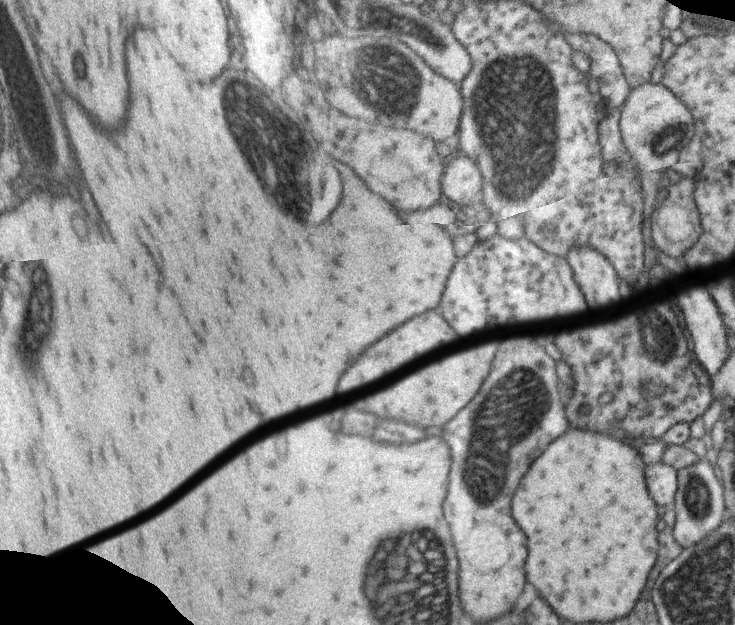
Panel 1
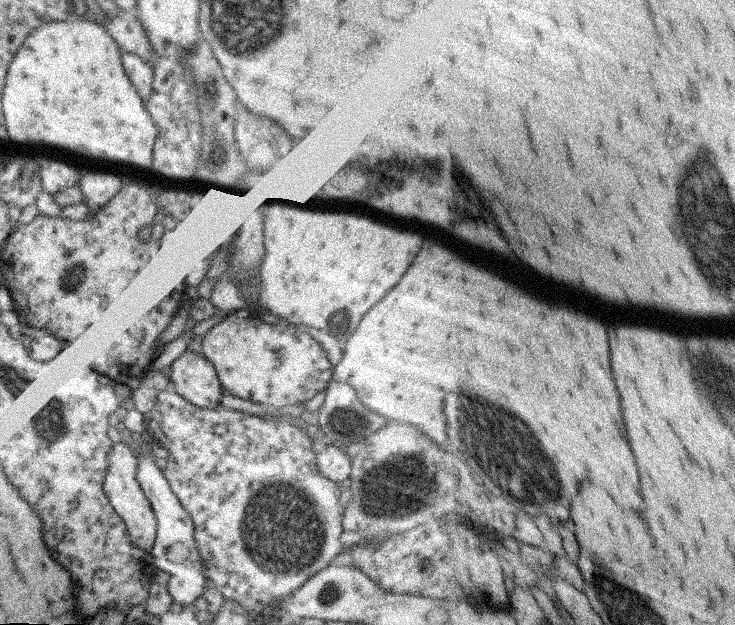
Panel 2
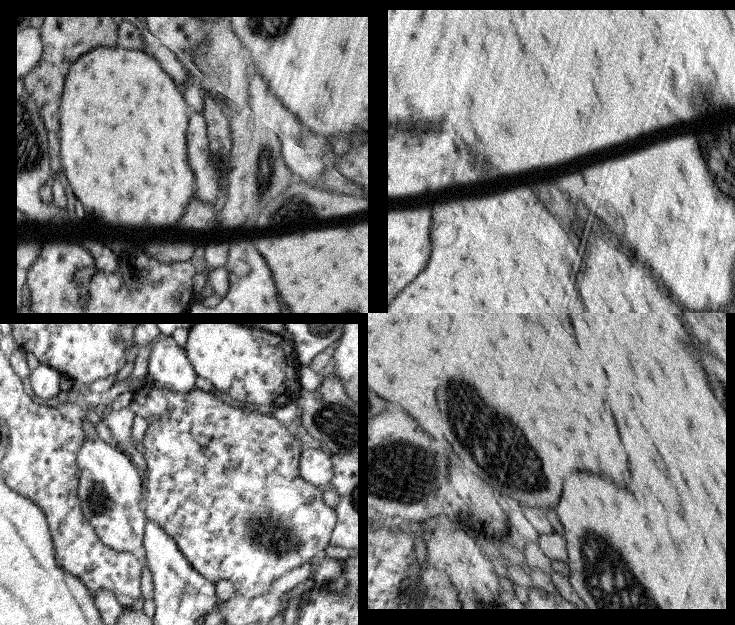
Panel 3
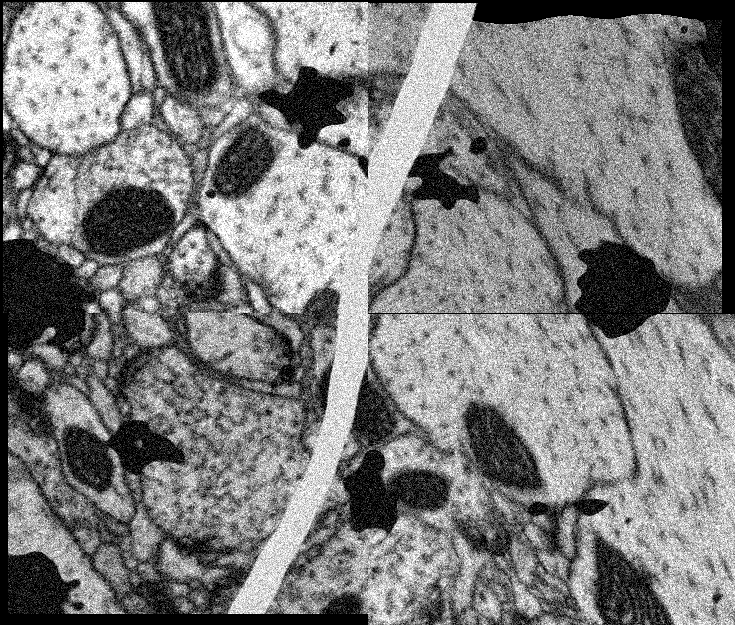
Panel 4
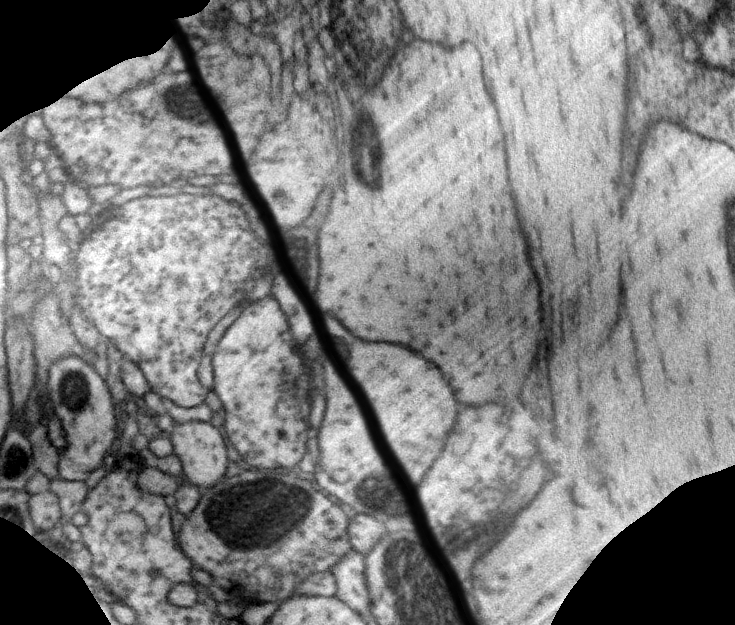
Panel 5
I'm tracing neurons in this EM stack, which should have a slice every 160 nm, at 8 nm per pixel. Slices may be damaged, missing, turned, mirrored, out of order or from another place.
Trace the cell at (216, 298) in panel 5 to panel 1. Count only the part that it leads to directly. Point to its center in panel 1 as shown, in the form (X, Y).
(532, 126)

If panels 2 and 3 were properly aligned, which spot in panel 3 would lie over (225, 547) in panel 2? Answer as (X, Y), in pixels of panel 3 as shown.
(211, 557)

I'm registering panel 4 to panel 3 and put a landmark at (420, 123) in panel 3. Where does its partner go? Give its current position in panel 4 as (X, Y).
(381, 101)

